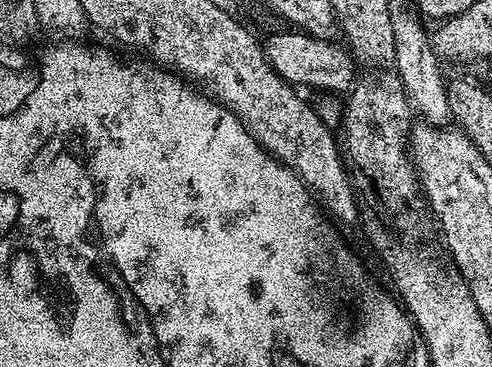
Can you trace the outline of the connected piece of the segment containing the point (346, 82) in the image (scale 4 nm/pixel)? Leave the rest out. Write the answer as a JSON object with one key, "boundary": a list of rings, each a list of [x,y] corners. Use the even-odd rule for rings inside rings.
{"boundary":[[[301,31],[289,32],[274,33],[264,41],[268,63],[289,85],[295,87],[312,85],[320,89],[343,89],[346,91],[355,84],[356,62],[351,56],[349,48],[341,45],[341,49],[340,46],[333,45],[333,40],[312,37]]]}

